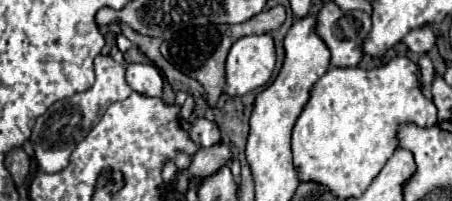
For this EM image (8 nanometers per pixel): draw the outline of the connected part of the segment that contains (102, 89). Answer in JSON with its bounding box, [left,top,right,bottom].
[30,55,132,173]

